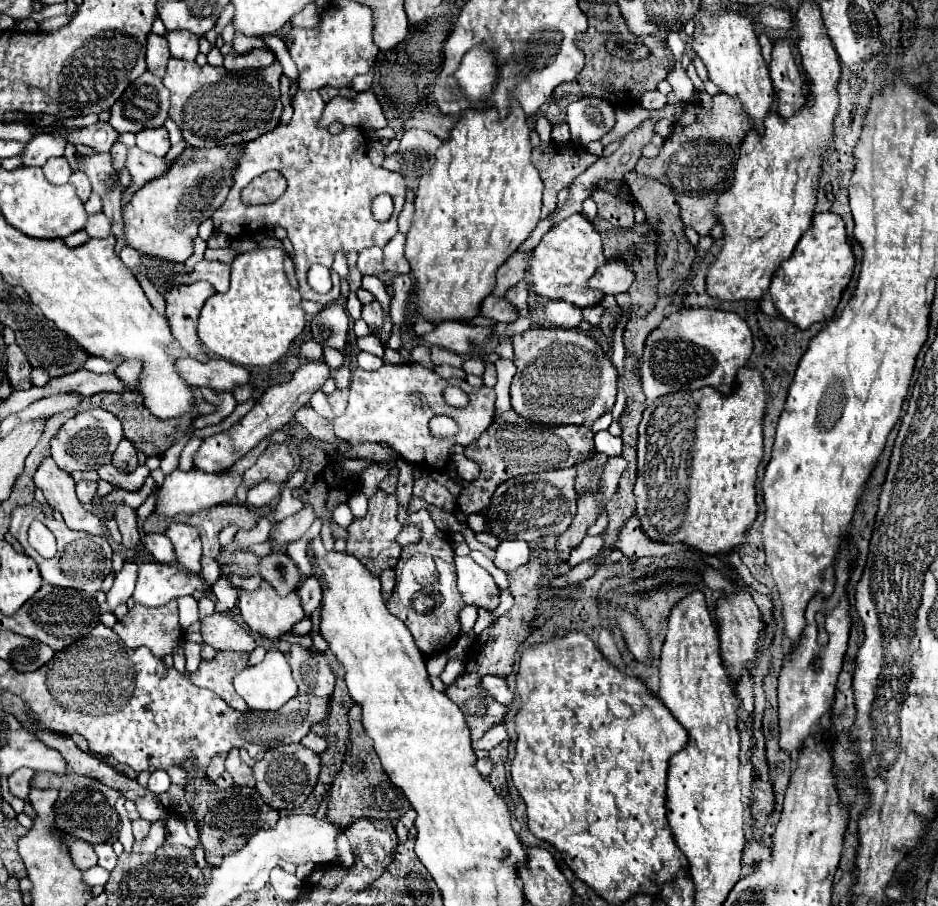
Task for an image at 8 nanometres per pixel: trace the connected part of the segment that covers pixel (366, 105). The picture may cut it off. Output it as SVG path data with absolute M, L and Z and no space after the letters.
M373 90L359 92L351 100L347 100L347 98L331 100L325 106L317 126L319 128L327 128L333 120L343 122L345 126L361 128L361 130L387 128L387 120L385 120L385 116L381 112L381 104L379 104L379 100L377 100Z

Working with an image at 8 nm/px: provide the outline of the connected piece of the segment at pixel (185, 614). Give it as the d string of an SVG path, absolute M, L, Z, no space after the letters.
M183 596L177 600L179 604L179 620L183 630L187 630L193 622L199 620L199 610L197 610L197 600L193 596Z

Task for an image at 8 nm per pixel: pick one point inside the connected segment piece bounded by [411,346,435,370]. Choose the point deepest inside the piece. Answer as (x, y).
(421, 354)

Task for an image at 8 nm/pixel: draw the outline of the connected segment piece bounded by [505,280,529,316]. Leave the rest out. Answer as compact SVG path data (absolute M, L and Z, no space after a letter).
M521 280L519 284L515 284L515 286L513 286L511 290L507 290L507 294L505 294L505 298L507 298L509 302L513 302L513 304L521 310L521 314L523 314L523 316L529 312L527 296L529 296L529 286L527 286L527 282L525 282L525 280Z

